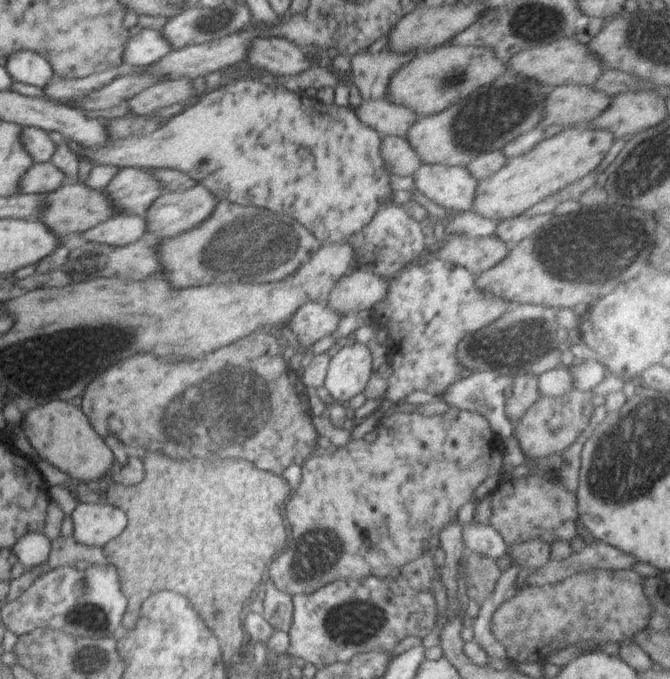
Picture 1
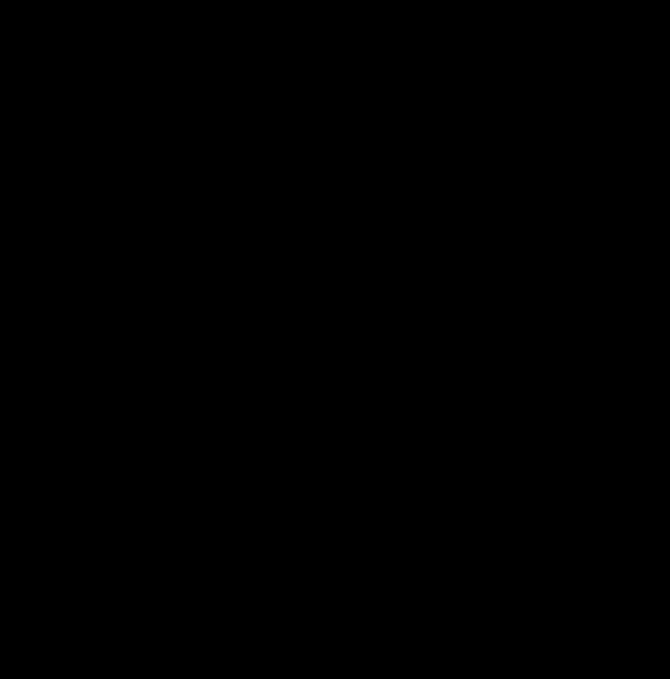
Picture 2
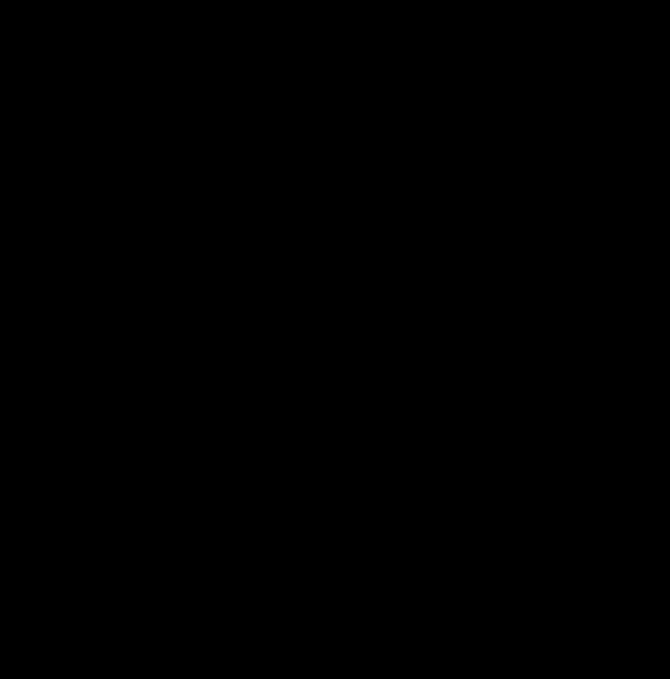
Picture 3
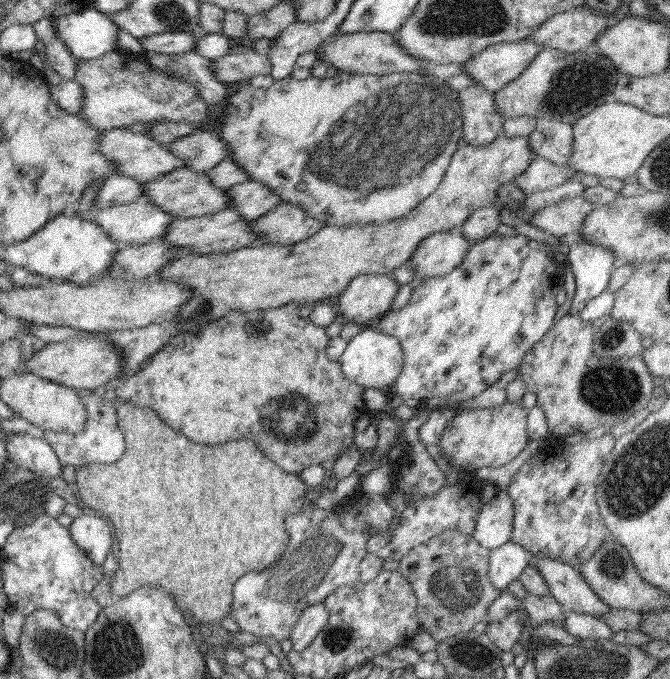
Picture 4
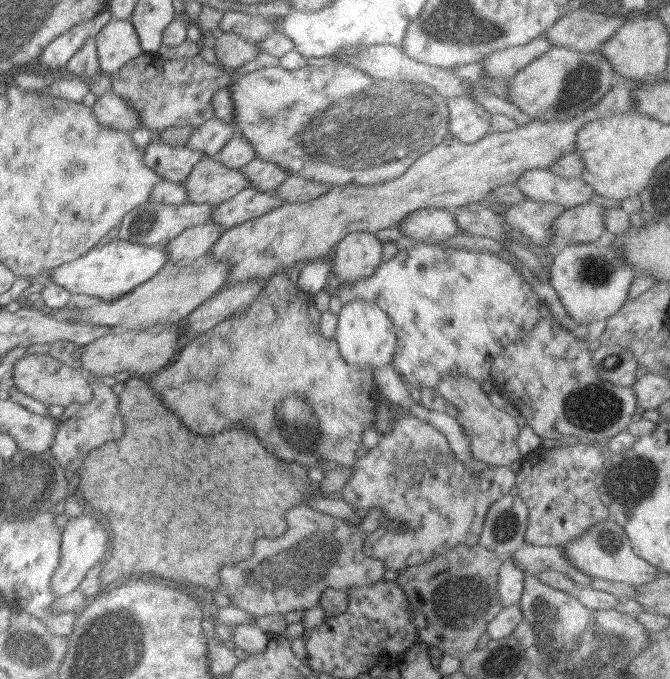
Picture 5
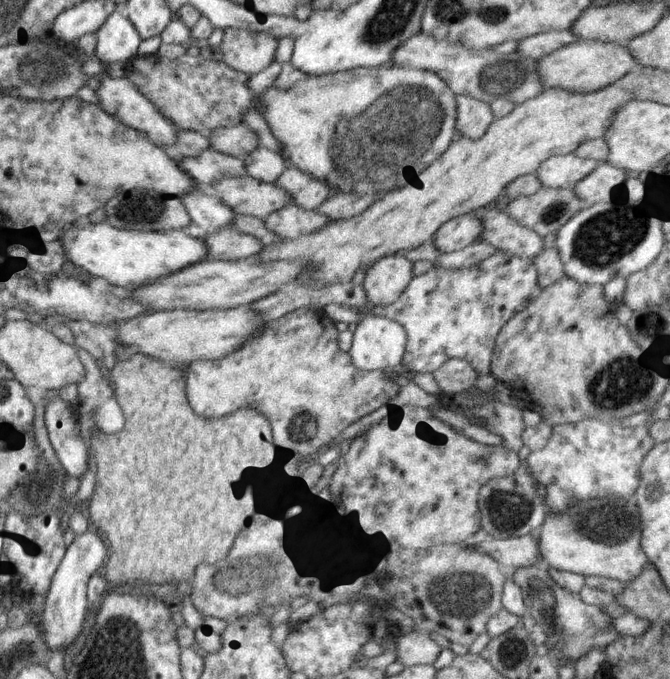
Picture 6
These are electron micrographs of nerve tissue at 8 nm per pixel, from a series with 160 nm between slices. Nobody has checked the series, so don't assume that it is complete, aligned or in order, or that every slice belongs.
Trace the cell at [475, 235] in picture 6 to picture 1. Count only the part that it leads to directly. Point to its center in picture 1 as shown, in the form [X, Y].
[360, 291]

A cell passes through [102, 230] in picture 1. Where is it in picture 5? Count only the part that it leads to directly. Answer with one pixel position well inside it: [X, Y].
[148, 223]

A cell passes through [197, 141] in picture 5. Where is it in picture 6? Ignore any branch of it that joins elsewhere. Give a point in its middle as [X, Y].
[237, 142]

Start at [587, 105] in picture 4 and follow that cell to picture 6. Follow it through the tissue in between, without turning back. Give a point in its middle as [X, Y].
[589, 66]

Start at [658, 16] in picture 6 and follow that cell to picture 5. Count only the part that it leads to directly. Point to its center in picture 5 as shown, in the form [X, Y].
[583, 30]

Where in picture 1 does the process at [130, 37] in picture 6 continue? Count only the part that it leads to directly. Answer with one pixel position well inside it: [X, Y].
[27, 68]

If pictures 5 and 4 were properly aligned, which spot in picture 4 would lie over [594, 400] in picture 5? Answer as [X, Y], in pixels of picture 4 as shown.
[621, 368]

